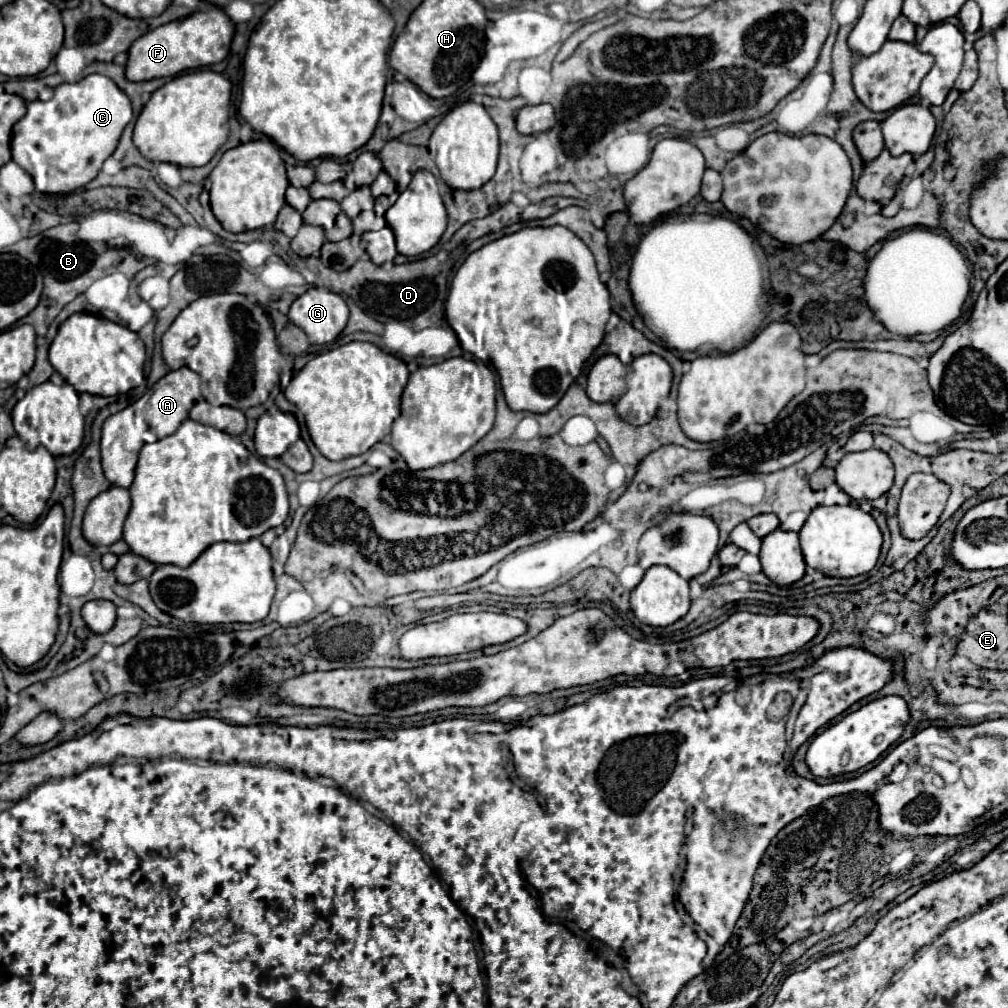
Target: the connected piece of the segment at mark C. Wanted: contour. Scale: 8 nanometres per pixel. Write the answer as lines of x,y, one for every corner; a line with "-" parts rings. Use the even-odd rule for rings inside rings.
90,74
80,82
60,84
52,100
30,102
26,116
14,124
12,160
32,176
38,192
70,194
96,178
130,120
130,98
108,76

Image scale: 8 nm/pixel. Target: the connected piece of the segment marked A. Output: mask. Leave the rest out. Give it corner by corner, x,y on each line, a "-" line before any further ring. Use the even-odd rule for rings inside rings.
178,368
160,378
138,402
130,404
122,412
106,418
102,426
102,468
104,476
114,484
128,488
134,480
134,468
138,452
146,442
162,440
176,432
176,428
188,418
194,402
200,400
200,376
190,368

